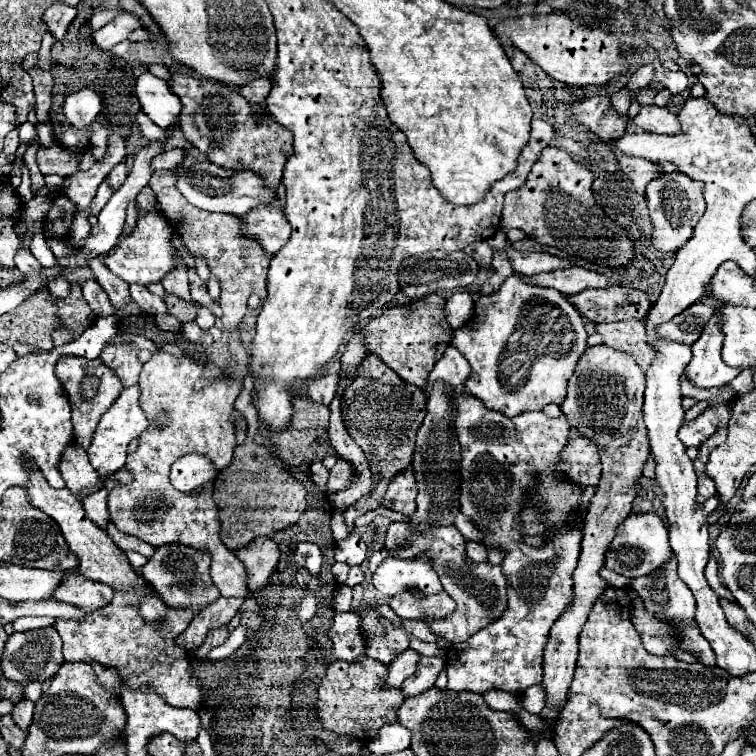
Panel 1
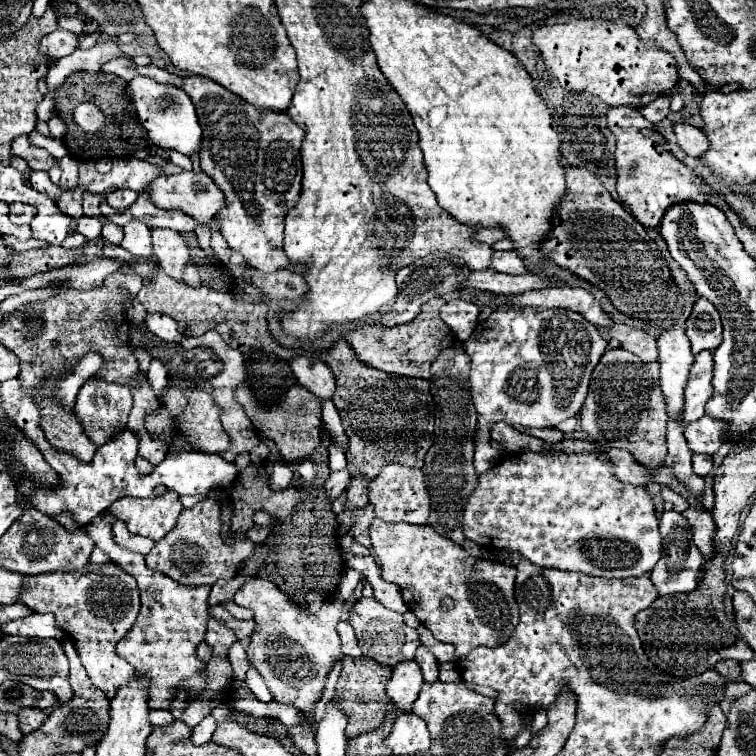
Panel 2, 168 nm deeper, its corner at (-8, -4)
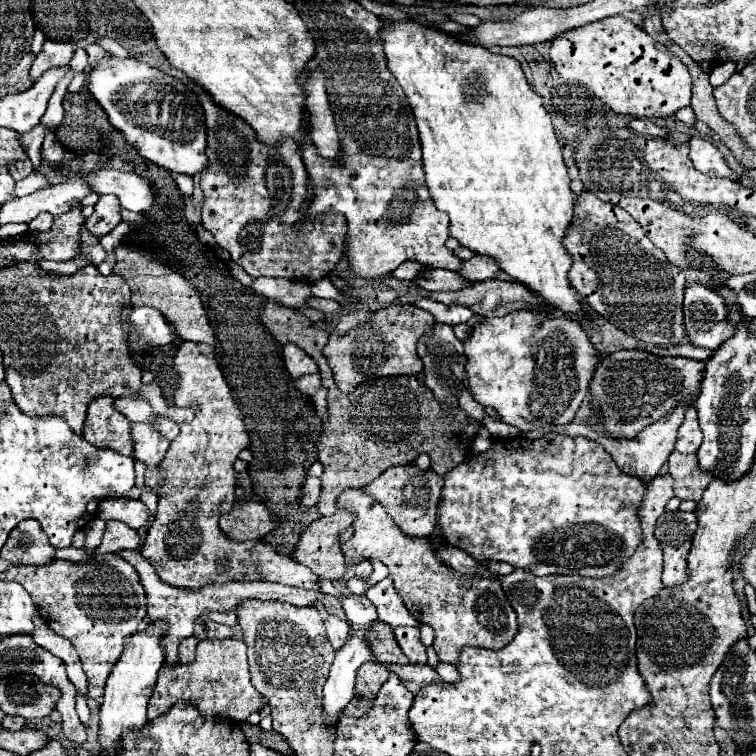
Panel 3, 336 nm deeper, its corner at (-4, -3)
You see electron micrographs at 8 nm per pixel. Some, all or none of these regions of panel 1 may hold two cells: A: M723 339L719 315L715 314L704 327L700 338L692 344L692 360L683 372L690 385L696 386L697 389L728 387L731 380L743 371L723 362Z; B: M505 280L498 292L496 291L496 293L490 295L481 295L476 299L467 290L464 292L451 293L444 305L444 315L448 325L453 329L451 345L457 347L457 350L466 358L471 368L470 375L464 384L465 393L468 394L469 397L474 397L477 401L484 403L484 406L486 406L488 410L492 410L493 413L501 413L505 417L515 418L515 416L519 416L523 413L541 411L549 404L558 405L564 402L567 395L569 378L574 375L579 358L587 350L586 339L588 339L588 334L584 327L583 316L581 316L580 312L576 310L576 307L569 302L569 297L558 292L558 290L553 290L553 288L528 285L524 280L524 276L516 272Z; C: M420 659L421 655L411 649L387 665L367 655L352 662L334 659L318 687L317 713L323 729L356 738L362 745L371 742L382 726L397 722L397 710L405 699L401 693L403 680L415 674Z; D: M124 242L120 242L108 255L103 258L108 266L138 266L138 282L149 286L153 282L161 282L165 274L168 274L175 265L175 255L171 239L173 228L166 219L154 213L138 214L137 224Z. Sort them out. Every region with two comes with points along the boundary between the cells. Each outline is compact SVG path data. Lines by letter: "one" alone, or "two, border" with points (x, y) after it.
A: one
B: two, border (476, 299), (471, 317), (464, 325), (453, 331)
C: two, border (387, 665), (387, 674), (384, 680), (388, 685), (400, 690)
D: one

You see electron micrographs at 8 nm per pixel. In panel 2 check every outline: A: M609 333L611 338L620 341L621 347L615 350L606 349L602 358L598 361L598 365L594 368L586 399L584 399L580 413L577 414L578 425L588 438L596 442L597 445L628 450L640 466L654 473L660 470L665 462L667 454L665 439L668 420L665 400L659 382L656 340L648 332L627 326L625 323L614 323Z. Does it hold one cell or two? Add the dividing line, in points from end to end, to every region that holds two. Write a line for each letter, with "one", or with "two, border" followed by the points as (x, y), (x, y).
A: two, border (620, 347), (628, 349), (644, 361), (656, 361)

